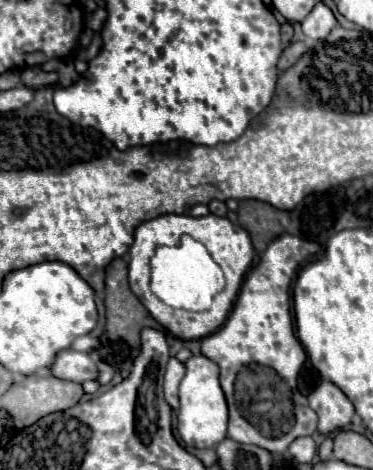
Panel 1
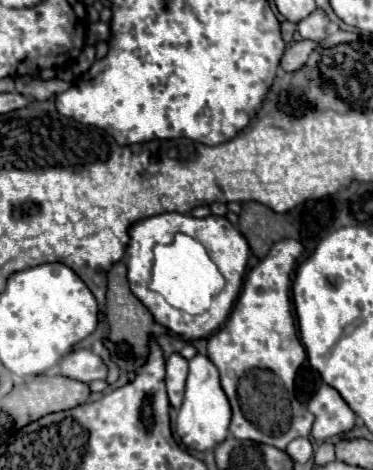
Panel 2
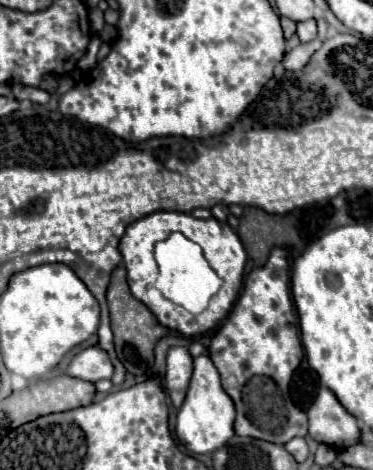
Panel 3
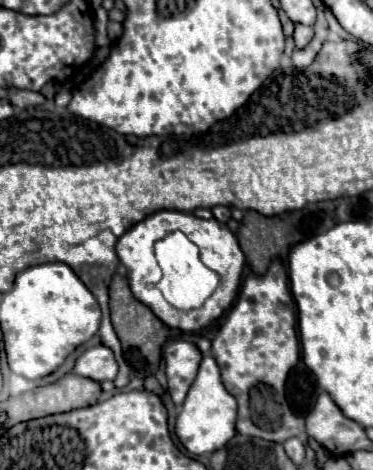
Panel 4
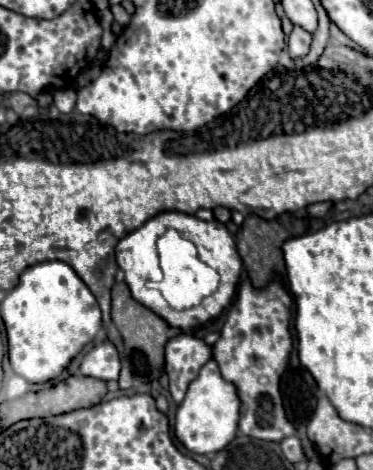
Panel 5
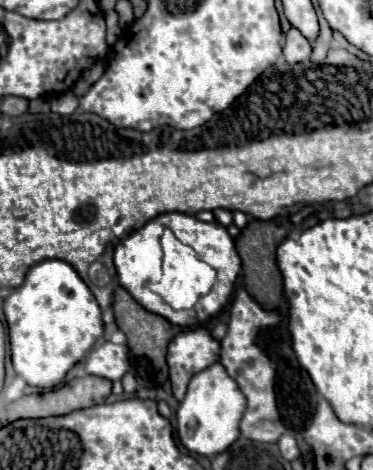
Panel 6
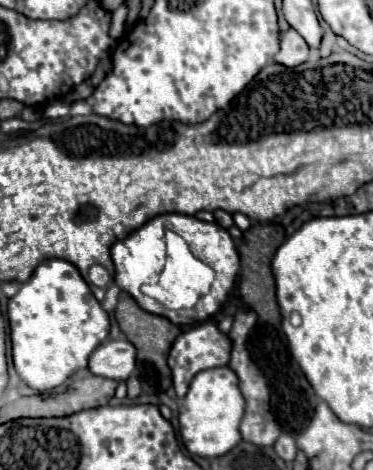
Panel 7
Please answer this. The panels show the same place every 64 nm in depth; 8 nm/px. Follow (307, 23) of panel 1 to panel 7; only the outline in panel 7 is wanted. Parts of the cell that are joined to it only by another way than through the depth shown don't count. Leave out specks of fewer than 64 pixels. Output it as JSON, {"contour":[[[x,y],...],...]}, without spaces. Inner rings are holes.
{"contour":[[[290,28],[288,32],[282,34],[280,52],[276,54],[276,62],[284,64],[284,66],[298,66],[298,64],[306,62],[308,56],[310,56],[308,44],[304,44],[304,38],[294,28]]]}

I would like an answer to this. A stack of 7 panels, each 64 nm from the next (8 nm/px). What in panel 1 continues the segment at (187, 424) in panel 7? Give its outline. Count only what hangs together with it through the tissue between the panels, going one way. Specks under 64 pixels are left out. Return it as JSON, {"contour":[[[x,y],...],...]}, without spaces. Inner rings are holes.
{"contour":[[[190,356],[186,360],[186,374],[180,382],[180,410],[178,410],[178,434],[186,446],[212,448],[226,438],[228,406],[220,388],[218,366],[206,356]]]}

